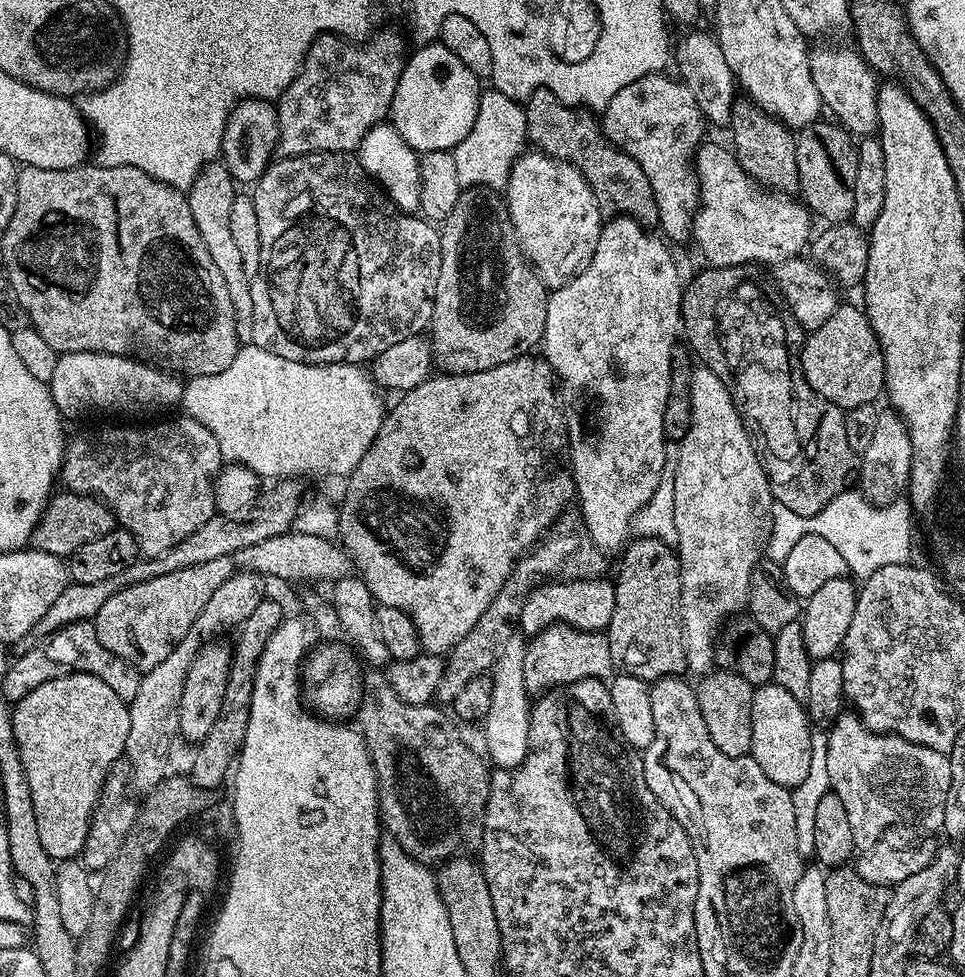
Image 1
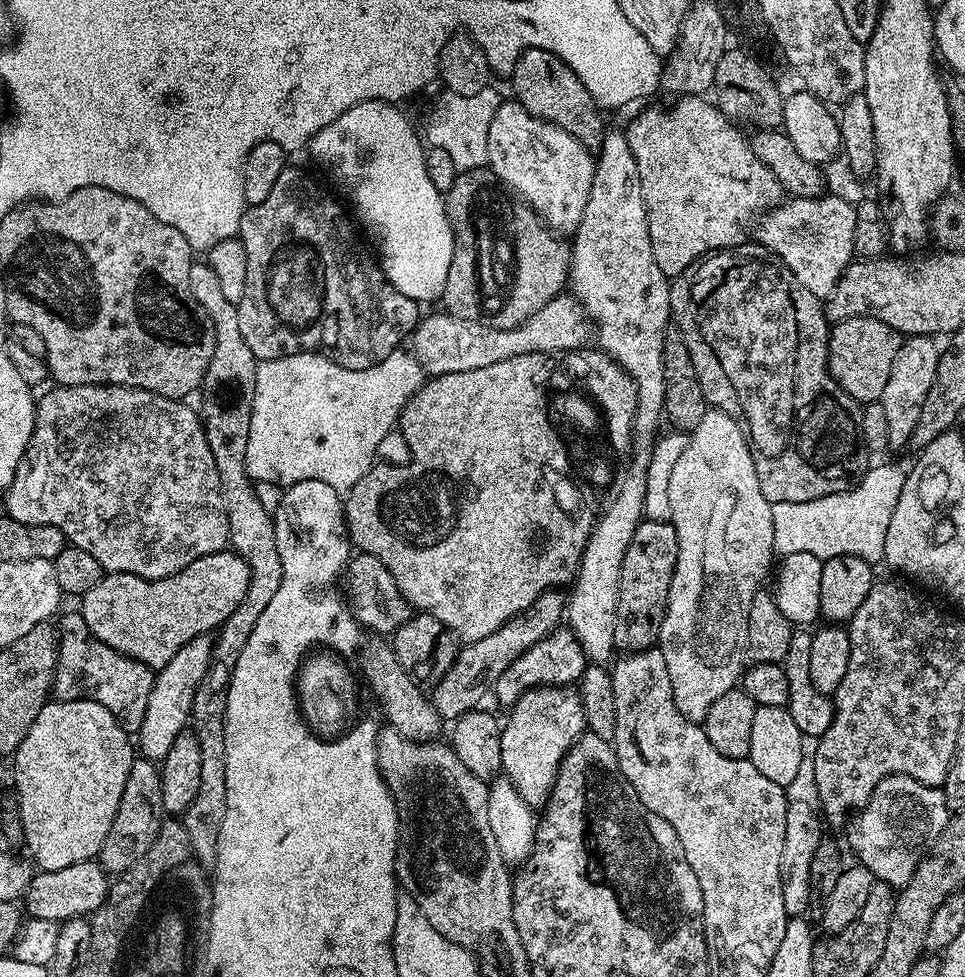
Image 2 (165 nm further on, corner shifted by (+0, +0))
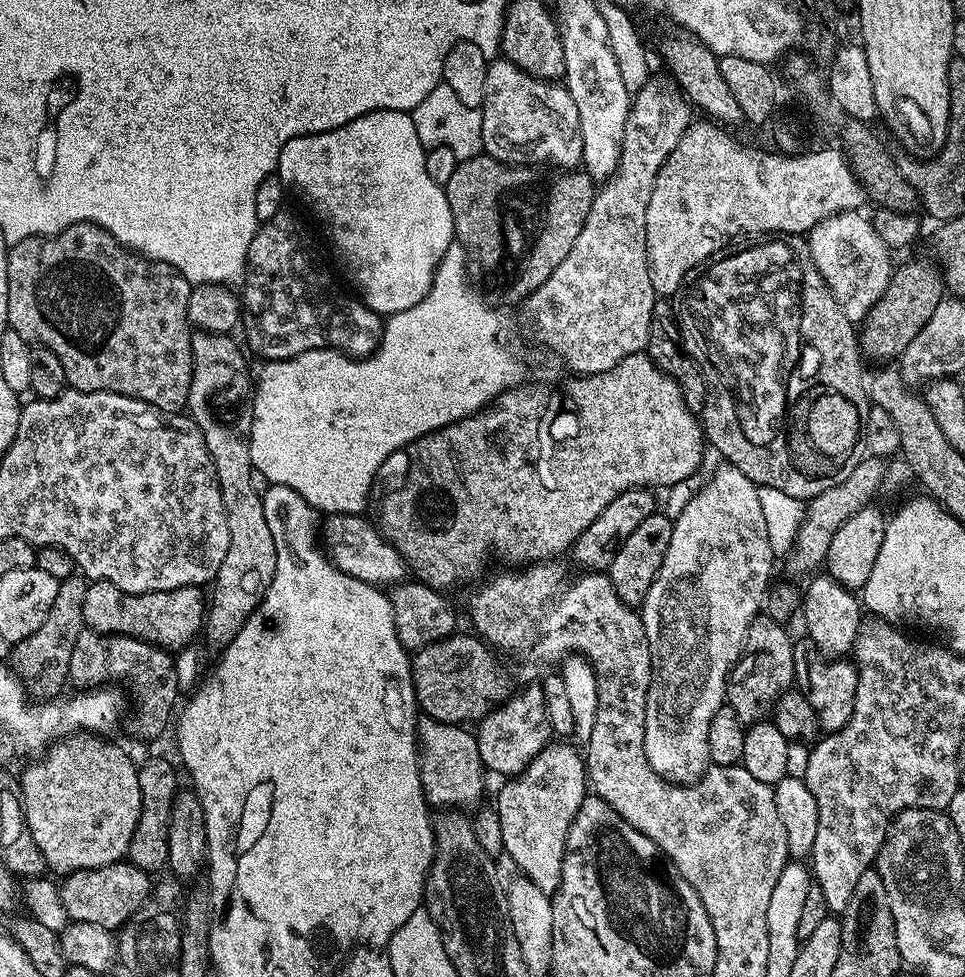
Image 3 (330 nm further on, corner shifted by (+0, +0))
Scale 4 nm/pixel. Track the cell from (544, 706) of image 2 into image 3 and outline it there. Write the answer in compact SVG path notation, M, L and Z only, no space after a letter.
M556 743L547 744L520 775L505 779L494 803L494 809L501 819L502 842L507 858L520 867L519 871L532 880L534 886L538 886L547 894L555 893L560 887L566 834L570 830L570 822L574 822L574 814L578 814L578 806L582 806L586 795L585 757L581 753L579 756L568 744Z

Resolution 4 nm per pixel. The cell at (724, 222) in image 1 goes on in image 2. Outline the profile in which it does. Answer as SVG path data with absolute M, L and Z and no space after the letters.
M831 194L819 198L796 198L791 202L793 204L784 202L763 213L755 239L779 256L810 294L827 298L854 260L856 209L842 197Z

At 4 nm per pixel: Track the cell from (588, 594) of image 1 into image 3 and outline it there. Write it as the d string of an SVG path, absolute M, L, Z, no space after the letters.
M539 683L528 684L524 689L513 691L503 704L497 704L483 720L479 721L474 735L478 742L478 754L489 773L497 772L500 778L520 775L526 766L554 736L546 714L544 690Z

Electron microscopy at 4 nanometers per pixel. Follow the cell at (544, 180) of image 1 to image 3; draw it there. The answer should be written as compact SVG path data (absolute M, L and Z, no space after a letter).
M496 58L486 70L486 94L479 107L482 114L482 148L489 156L503 164L519 165L520 151L524 148L525 161L536 166L551 166L556 170L576 170L582 164L582 126L578 122L578 110L574 98L570 98L563 83L539 80L526 74L509 60Z

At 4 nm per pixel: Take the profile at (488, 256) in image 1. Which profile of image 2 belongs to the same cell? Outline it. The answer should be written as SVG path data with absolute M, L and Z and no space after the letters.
M490 170L457 175L444 196L454 242L442 297L449 316L490 328L517 328L565 291L572 267L569 241L553 232L533 208L516 208L515 203Z

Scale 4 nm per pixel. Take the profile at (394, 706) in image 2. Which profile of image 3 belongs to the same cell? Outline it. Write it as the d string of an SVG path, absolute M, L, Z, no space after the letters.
M427 718L416 725L416 743L420 757L420 781L425 798L436 810L475 809L484 796L486 769L478 754L478 742L467 727Z

